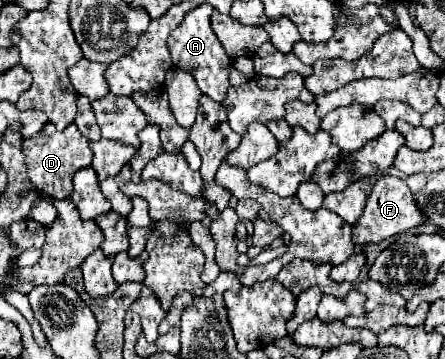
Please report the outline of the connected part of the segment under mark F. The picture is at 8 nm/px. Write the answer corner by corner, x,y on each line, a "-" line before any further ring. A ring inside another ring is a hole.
383,175
377,179
367,205
365,205
365,213
361,215
361,219
353,225
353,243
355,245
365,245
365,243
381,243
387,237
395,235
395,233
403,233
411,227
417,227
423,223
423,215
421,211
415,207
415,201
407,191
397,189
397,187
405,187
405,181
393,175

